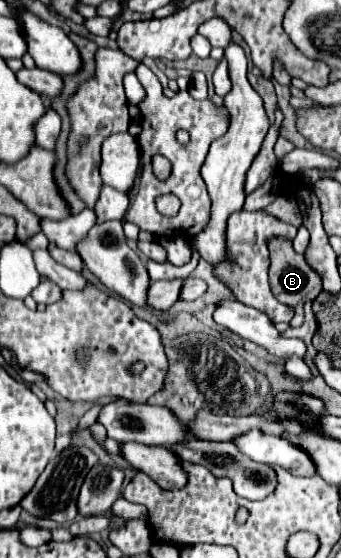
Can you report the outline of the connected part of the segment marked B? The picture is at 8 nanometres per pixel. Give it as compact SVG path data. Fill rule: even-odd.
M274 238L274 240L270 240L268 248L270 248L270 286L272 286L272 294L274 294L276 300L294 306L294 316L290 320L290 326L299 327L304 322L302 304L306 300L314 300L322 292L322 278L320 278L320 274L316 274L316 270L312 270L308 266L304 256L300 256L292 250L290 240Z

